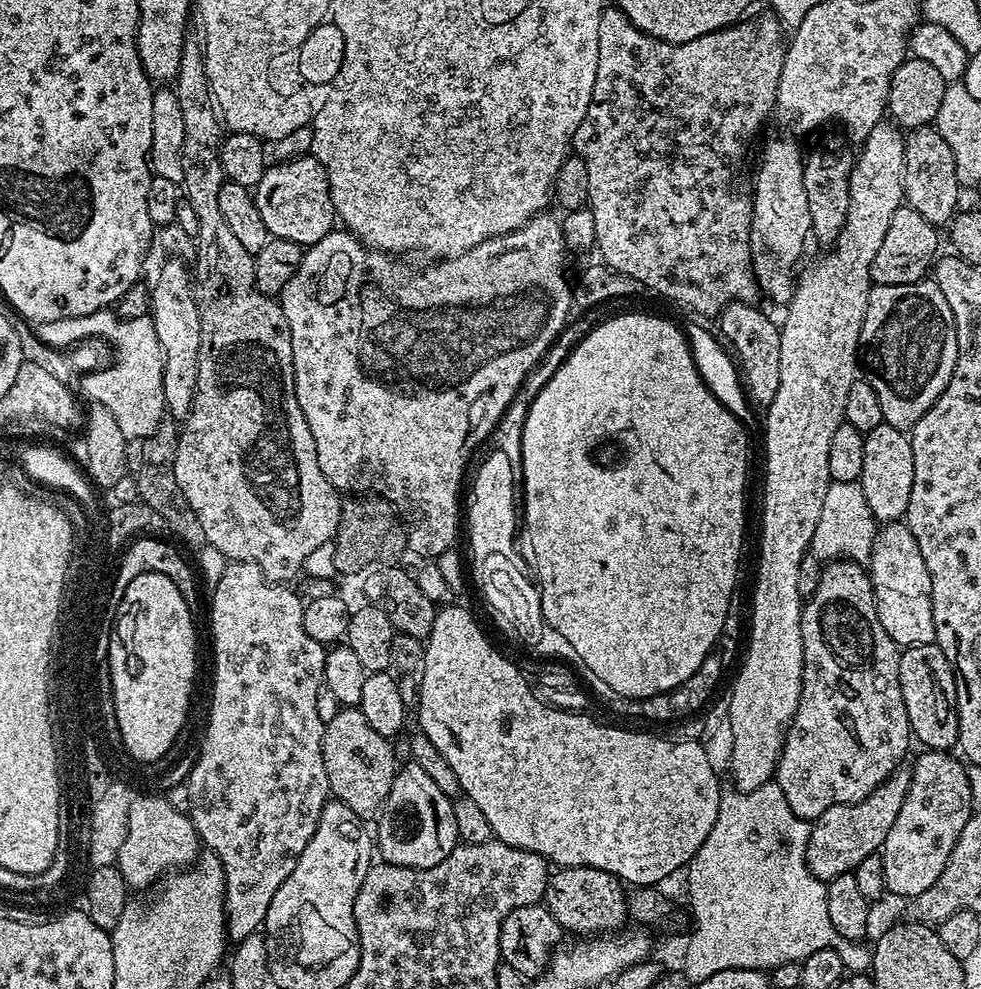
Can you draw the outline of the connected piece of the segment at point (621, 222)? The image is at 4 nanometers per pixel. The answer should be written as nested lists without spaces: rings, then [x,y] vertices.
[[[615,6],[605,7],[603,14],[600,16],[598,22],[598,74],[594,78],[594,90],[590,98],[590,106],[586,110],[586,118],[578,126],[576,137],[572,139],[572,148],[575,155],[582,158],[582,162],[586,162],[586,178],[588,179],[588,203],[587,207],[591,208],[594,216],[594,234],[596,235],[595,251],[600,251],[599,259],[608,267],[616,272],[626,274],[630,278],[636,280],[637,285],[641,289],[649,288],[652,292],[657,292],[660,296],[665,296],[668,300],[673,300],[676,304],[681,304],[684,308],[689,308],[692,312],[697,312],[697,317],[712,316],[712,318],[719,317],[720,311],[728,304],[756,304],[758,298],[758,289],[756,286],[756,275],[752,272],[752,255],[750,254],[750,242],[748,241],[748,232],[752,228],[752,205],[747,195],[739,196],[738,193],[732,192],[732,175],[736,172],[736,167],[740,164],[740,159],[744,156],[744,151],[748,148],[748,139],[755,134],[760,128],[760,123],[767,118],[768,112],[763,108],[763,104],[771,105],[778,94],[778,82],[782,74],[782,62],[784,61],[784,49],[786,47],[786,29],[780,23],[778,17],[774,14],[767,14],[768,16],[756,16],[753,20],[749,18],[741,19],[739,22],[730,24],[726,28],[719,28],[716,32],[706,34],[702,38],[694,38],[690,42],[682,42],[681,44],[671,44],[665,40],[658,40],[653,36],[647,36],[644,32],[639,32],[637,28],[630,23],[620,9]]]

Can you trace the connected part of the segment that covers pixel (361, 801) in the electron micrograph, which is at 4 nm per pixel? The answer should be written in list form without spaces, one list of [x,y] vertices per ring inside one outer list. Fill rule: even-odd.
[[[344,706],[336,711],[340,712],[334,713],[332,720],[330,716],[322,738],[322,762],[326,766],[329,793],[346,806],[350,806],[350,810],[354,810],[354,814],[358,814],[362,818],[375,817],[383,808],[384,799],[390,794],[390,786],[398,771],[396,752],[392,749],[393,741],[387,736],[378,734],[378,730],[374,730],[374,726],[370,726],[370,722],[366,722],[359,707]]]

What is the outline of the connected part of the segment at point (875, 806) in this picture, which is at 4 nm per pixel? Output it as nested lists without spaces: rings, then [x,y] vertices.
[[[901,766],[881,782],[866,798],[853,804],[835,804],[811,825],[812,833],[806,846],[808,869],[822,881],[830,881],[847,872],[855,873],[862,858],[877,855],[890,834],[890,826],[898,819],[898,810],[906,802],[906,790],[910,790],[912,769]]]

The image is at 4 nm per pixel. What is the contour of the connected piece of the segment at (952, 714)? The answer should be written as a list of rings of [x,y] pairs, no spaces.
[[[935,644],[905,648],[898,662],[898,682],[902,686],[902,702],[906,702],[911,735],[924,743],[925,749],[946,752],[957,747],[958,714],[956,713],[956,674],[952,663]]]

